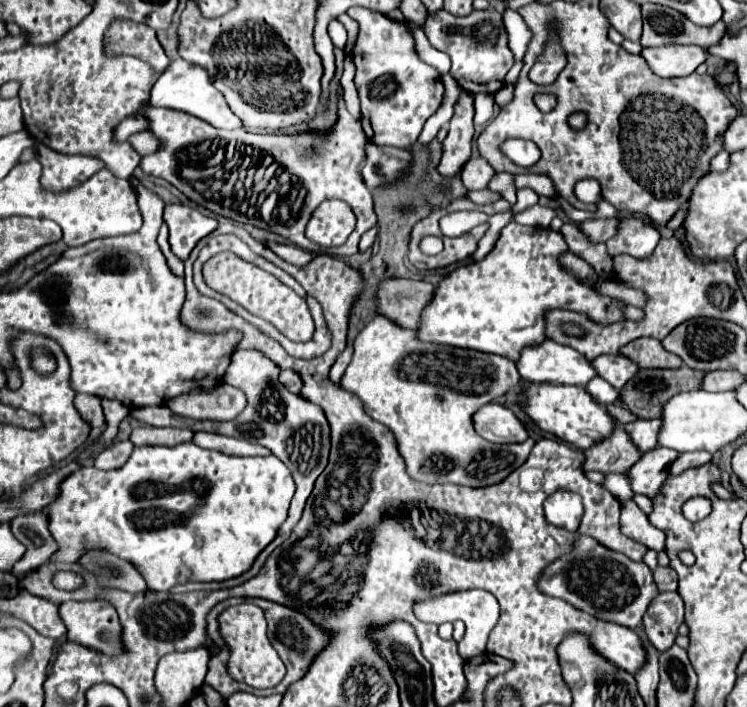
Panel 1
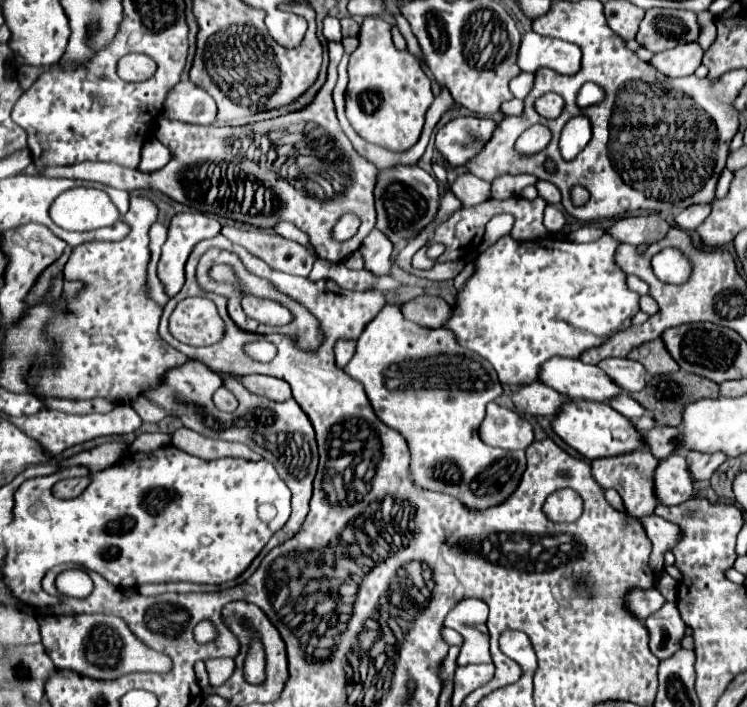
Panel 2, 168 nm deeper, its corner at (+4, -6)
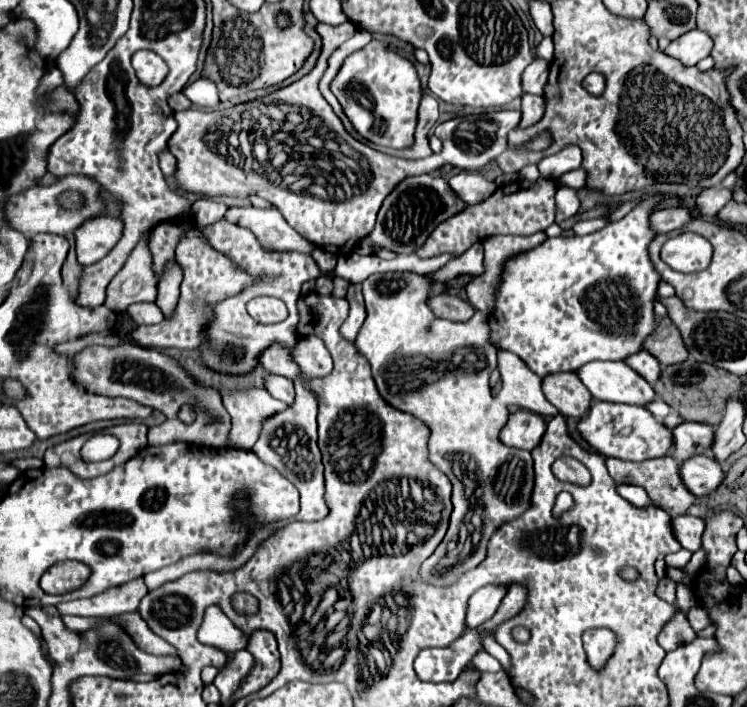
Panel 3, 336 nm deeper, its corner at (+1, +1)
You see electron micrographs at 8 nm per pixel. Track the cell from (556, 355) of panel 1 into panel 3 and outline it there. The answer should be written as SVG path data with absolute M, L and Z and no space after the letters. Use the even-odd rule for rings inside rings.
M624 362L584 364L576 376L584 382L594 400L644 406L656 398L652 386Z

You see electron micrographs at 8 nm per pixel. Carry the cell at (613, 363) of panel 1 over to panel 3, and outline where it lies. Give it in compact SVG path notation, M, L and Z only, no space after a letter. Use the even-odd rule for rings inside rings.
M646 350L636 352L636 356L628 356L628 360L624 360L632 370L636 370L640 376L644 376L648 380L648 384L654 384L660 376L660 362L648 354Z

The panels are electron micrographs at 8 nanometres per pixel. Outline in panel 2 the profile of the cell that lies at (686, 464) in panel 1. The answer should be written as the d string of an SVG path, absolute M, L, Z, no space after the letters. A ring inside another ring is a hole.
M689 451L687 453L687 459L691 461L691 475L697 479L697 481L707 481L725 461L727 461L727 455L717 451L715 455L713 453L699 453L699 451Z

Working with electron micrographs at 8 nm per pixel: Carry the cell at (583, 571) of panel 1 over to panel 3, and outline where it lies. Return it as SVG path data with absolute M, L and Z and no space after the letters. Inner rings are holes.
M662 578L656 590L656 596L660 596L668 604L674 604L676 602L676 582L672 582L670 578Z

